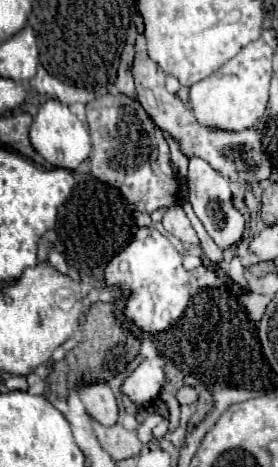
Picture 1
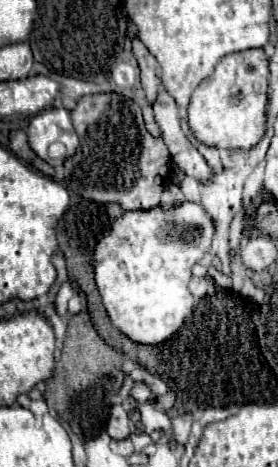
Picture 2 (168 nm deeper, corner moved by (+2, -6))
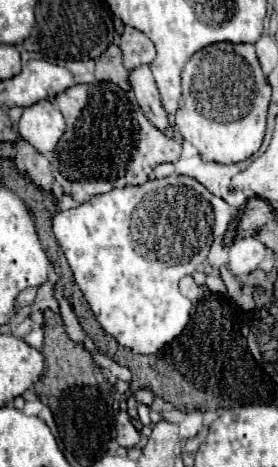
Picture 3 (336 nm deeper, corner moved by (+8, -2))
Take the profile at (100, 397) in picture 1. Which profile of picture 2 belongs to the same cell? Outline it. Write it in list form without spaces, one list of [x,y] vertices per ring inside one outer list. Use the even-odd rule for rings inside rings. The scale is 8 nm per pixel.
[[[114,405],[112,407],[106,431],[116,441],[122,441],[122,439],[128,439],[130,437],[130,419],[128,419],[128,413],[120,405]]]

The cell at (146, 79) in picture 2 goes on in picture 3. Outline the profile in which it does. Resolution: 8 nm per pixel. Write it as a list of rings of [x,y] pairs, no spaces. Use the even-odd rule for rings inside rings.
[[[132,27],[124,29],[120,49],[124,53],[124,67],[130,71],[140,65],[150,65],[156,57],[152,41],[144,33],[140,33]]]

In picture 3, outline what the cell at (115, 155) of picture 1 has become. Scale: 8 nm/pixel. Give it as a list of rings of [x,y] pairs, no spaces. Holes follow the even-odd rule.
[[[114,83],[72,85],[56,97],[56,105],[66,119],[66,133],[56,145],[52,175],[62,191],[84,203],[114,187],[144,185],[160,163],[174,163],[182,145],[152,127],[126,91]]]

